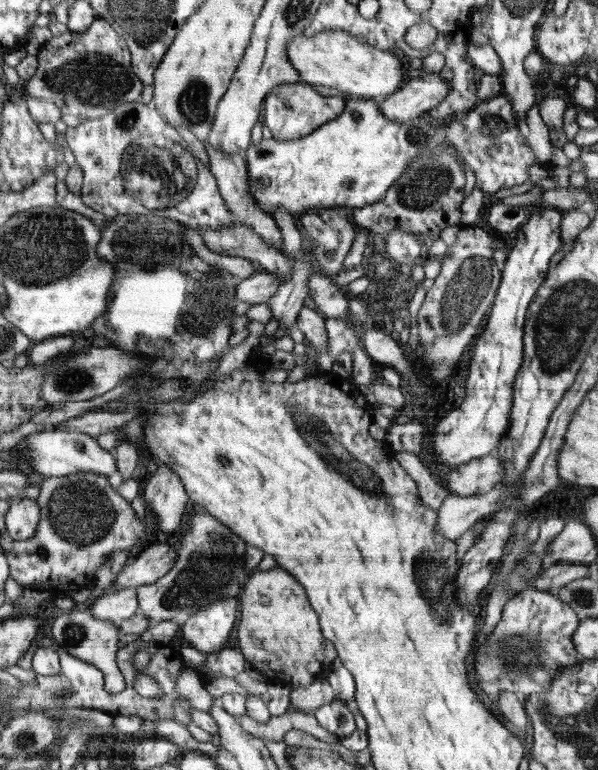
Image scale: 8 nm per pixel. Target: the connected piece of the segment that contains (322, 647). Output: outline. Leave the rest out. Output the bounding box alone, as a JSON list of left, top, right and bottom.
[235,566,338,690]

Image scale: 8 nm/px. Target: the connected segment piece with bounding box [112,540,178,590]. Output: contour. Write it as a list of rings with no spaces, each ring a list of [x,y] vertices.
[[[160,540],[135,552],[136,559],[128,564],[112,581],[116,590],[138,588],[152,584],[168,575],[178,561],[176,548]]]

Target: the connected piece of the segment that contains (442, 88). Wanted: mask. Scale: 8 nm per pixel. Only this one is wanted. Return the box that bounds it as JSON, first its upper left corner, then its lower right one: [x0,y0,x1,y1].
[380,74,447,122]

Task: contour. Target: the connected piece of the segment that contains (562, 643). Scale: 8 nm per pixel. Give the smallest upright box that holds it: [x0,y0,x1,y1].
[474,590,582,708]

